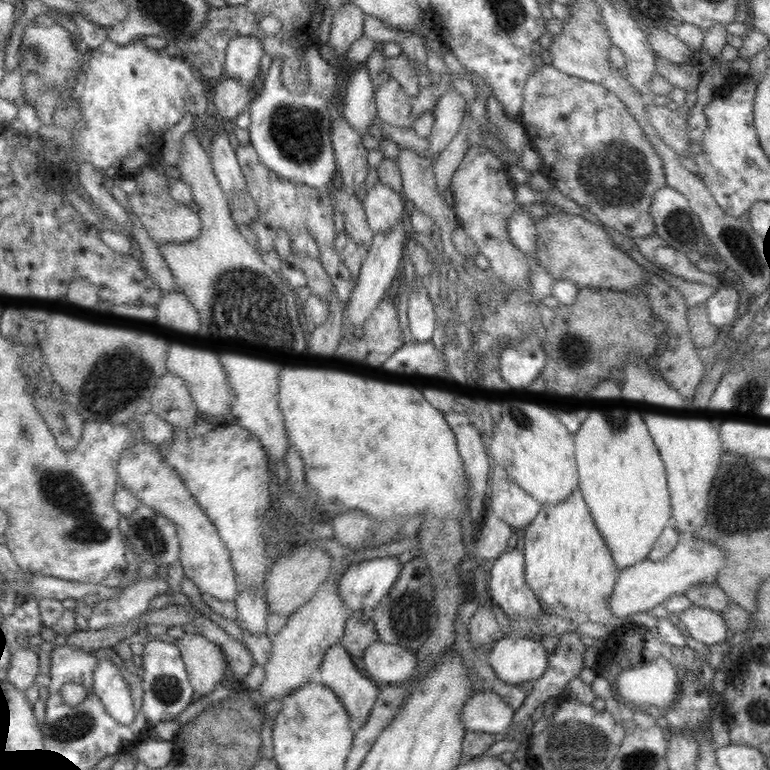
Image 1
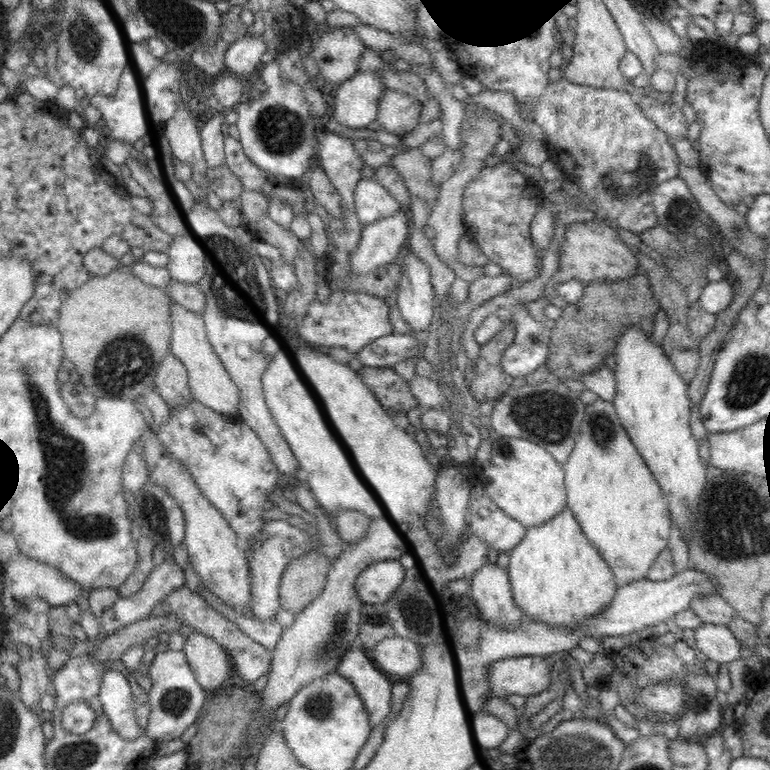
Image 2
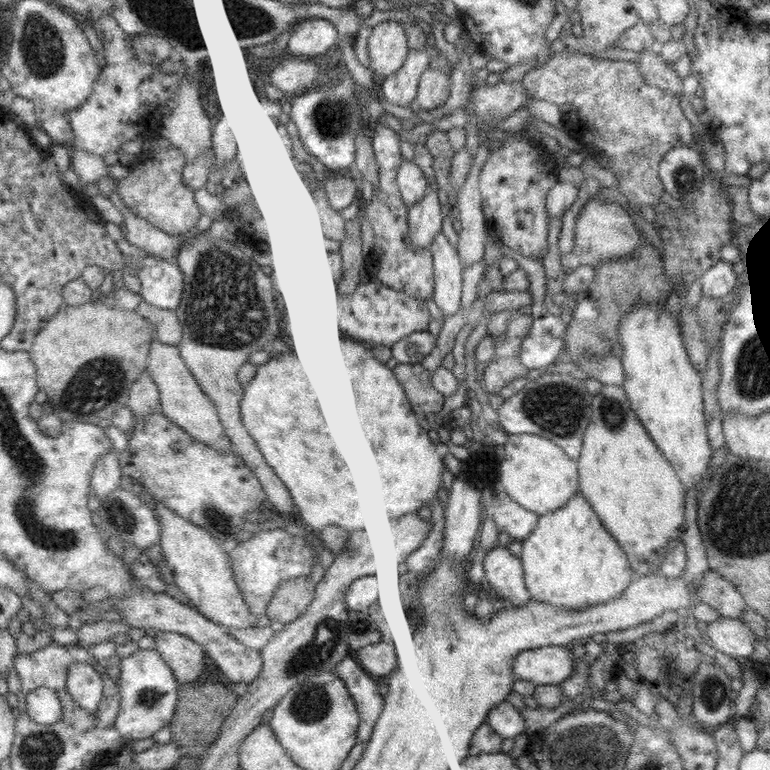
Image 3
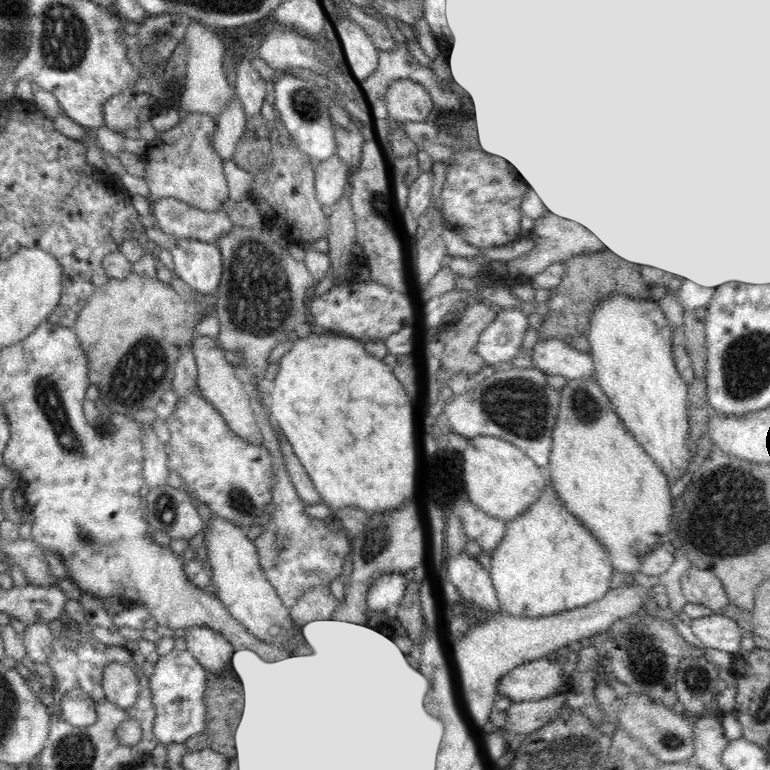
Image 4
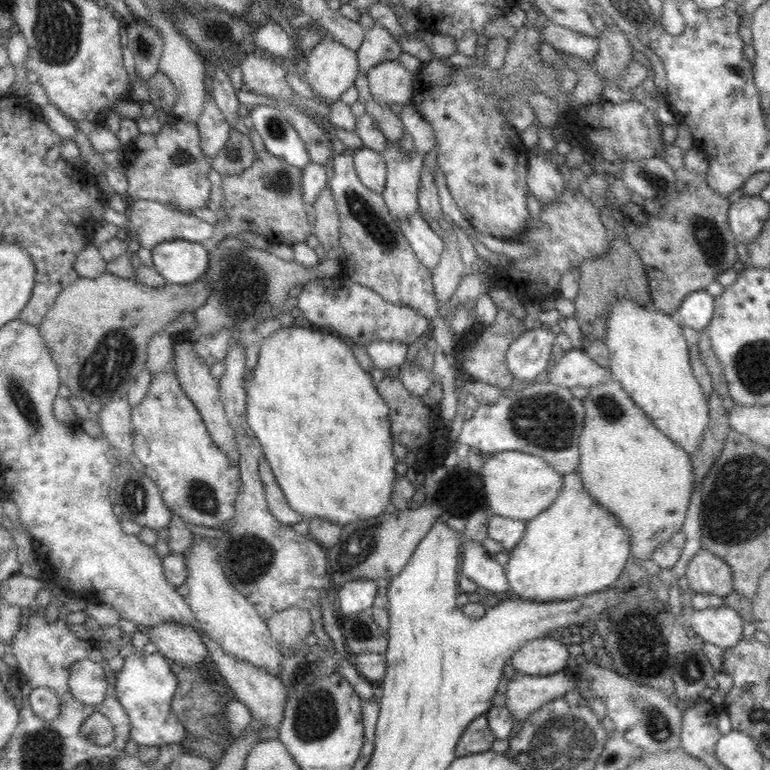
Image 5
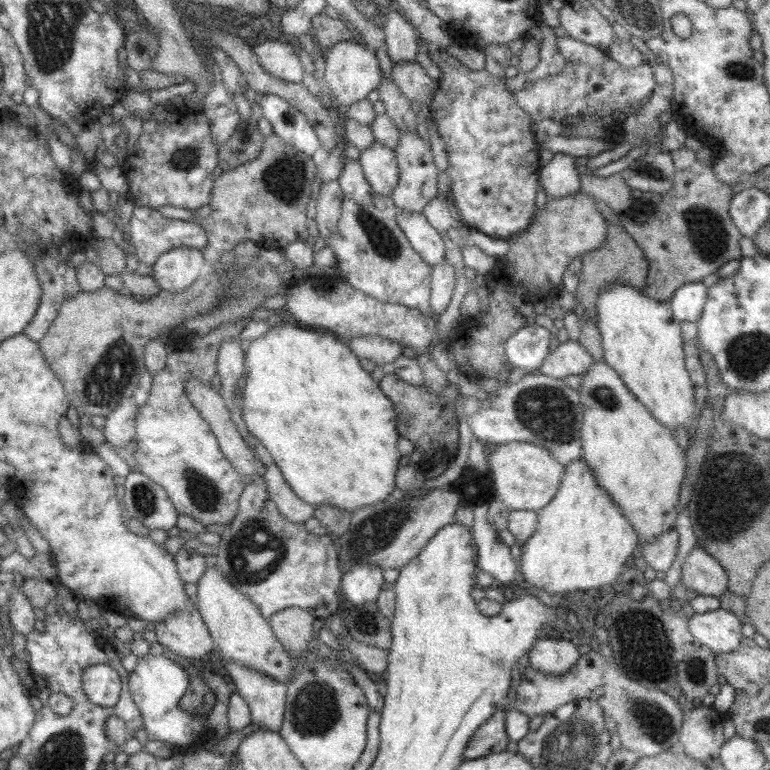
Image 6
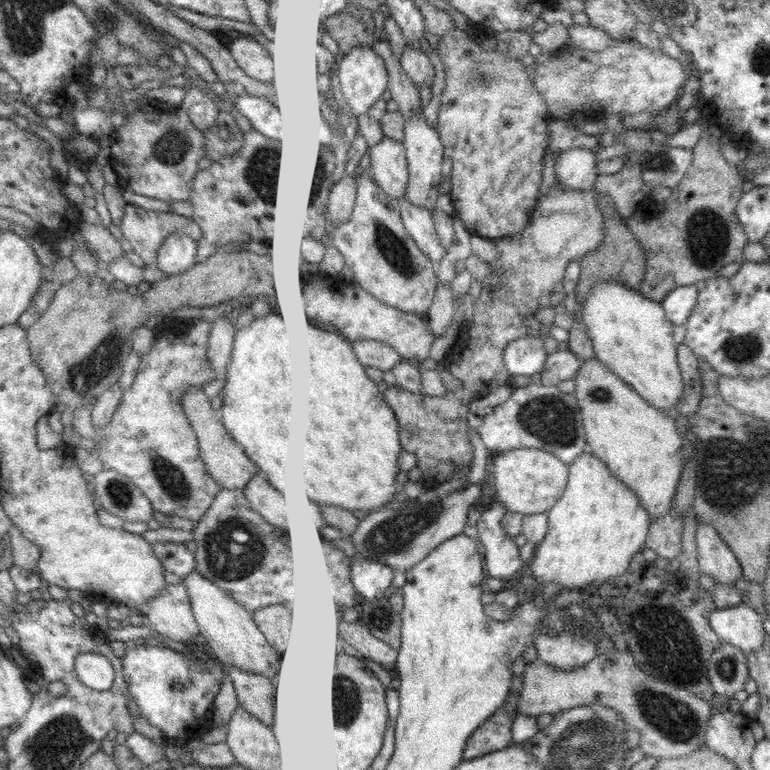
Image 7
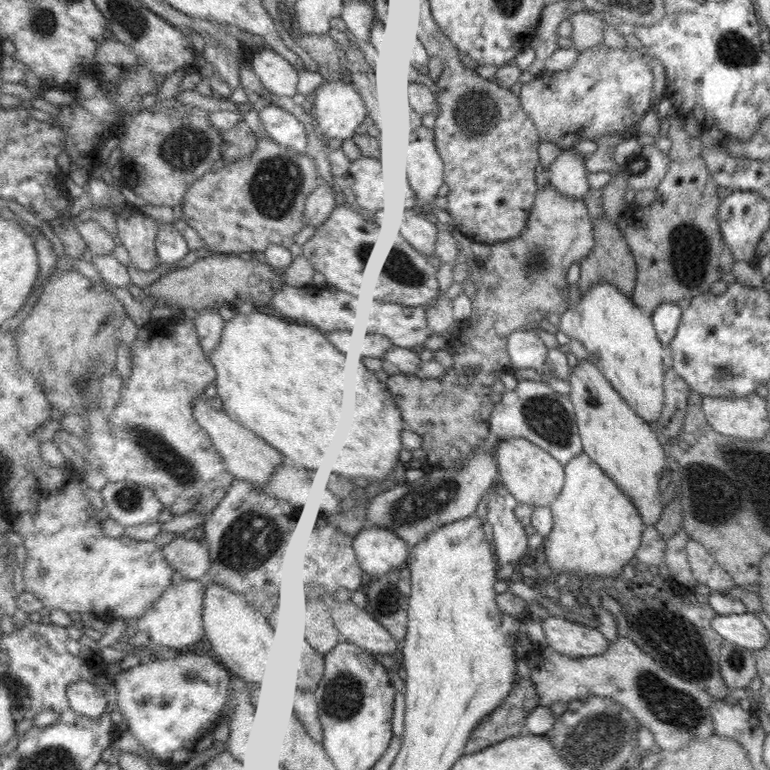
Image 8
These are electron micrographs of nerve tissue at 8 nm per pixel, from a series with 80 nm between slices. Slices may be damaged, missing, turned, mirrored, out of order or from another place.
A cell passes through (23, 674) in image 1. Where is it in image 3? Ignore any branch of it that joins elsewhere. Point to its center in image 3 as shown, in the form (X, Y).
(0, 658)

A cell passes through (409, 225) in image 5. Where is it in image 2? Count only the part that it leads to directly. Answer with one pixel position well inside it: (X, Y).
(415, 307)

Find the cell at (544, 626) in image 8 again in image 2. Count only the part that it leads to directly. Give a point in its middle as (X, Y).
(527, 676)

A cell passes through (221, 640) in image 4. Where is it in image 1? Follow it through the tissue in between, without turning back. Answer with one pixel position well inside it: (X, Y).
(203, 662)

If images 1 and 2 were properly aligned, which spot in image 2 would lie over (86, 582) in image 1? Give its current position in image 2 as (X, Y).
(94, 581)

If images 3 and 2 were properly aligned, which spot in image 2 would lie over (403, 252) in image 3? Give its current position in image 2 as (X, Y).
(363, 261)

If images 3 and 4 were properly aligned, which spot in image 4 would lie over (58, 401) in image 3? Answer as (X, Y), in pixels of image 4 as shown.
(108, 391)

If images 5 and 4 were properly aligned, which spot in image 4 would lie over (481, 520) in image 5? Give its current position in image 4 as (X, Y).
(465, 512)

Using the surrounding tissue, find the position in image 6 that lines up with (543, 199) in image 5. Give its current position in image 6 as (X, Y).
(552, 206)

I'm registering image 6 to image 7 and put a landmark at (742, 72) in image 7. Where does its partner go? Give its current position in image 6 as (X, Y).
(710, 78)

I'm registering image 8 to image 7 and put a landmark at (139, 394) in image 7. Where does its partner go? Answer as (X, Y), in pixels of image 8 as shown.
(139, 396)

